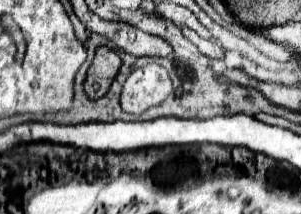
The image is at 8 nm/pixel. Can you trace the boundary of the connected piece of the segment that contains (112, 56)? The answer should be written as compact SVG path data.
M99 47L85 79L85 93L91 99L99 99L99 87L101 87L101 97L103 97L109 91L113 79L117 77L119 67L121 67L119 53L109 47Z

